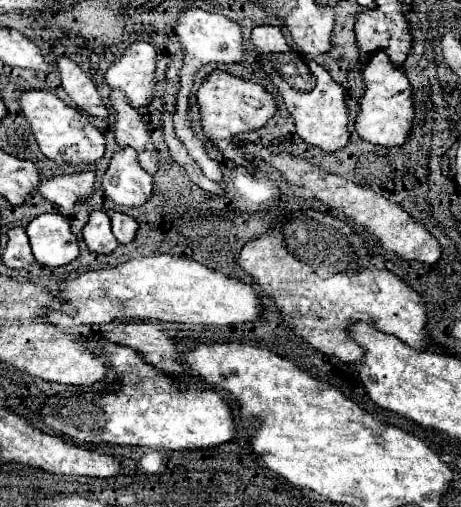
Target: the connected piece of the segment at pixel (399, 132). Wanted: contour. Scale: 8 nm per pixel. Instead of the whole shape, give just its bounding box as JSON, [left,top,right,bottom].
[356,53,416,147]

